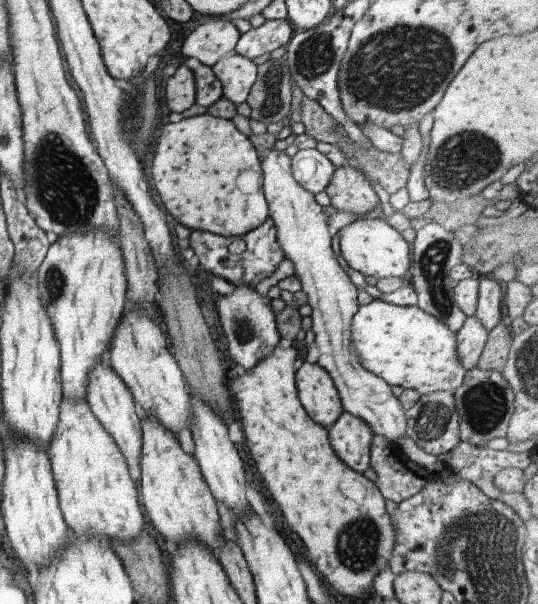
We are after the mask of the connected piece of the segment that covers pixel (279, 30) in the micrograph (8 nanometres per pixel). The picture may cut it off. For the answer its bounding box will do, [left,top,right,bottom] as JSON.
[233,19,295,60]

